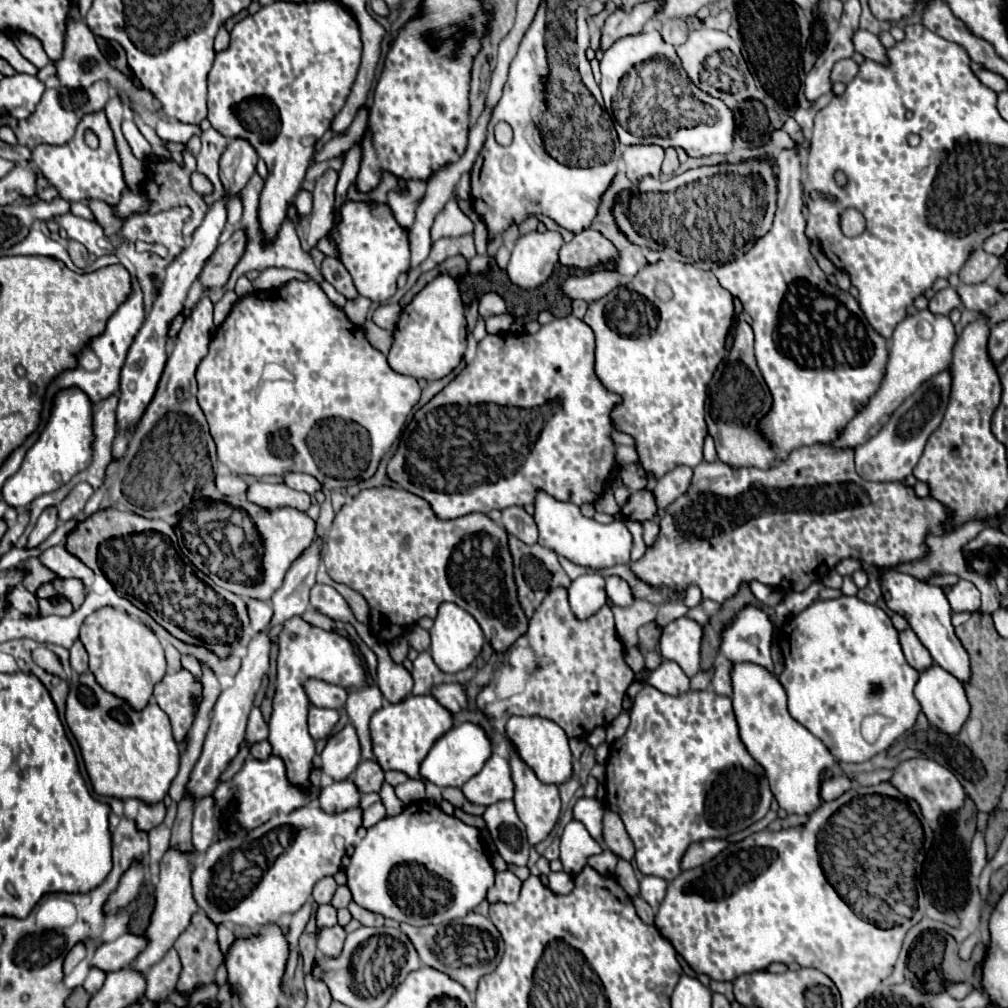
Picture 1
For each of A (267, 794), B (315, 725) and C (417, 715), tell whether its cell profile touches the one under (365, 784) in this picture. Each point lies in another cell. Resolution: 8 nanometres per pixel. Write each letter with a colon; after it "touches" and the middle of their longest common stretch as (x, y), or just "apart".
A: apart
B: apart
C: touches (379, 765)

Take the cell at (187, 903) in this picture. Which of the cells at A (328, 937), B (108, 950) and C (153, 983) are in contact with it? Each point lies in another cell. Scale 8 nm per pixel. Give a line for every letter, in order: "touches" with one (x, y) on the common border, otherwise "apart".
A: apart
B: touches (142, 950)
C: touches (157, 961)

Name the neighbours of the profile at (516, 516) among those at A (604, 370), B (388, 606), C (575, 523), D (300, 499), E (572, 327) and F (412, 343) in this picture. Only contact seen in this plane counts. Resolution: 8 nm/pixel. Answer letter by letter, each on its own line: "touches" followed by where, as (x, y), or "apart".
A: apart
B: touches (503, 527)
C: touches (536, 527)
D: apart
E: touches (512, 506)
F: apart

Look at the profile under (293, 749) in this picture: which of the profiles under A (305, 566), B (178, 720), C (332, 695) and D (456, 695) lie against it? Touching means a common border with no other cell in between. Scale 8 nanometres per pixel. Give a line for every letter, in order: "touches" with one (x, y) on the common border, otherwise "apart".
A: touches (291, 618)
B: apart
C: touches (321, 680)
D: apart

